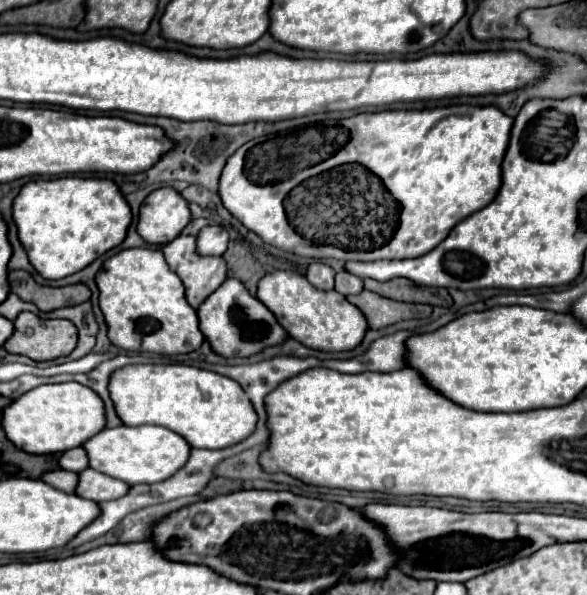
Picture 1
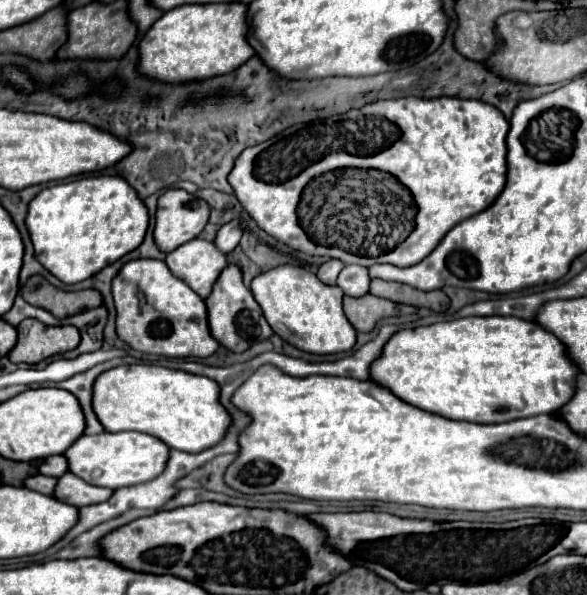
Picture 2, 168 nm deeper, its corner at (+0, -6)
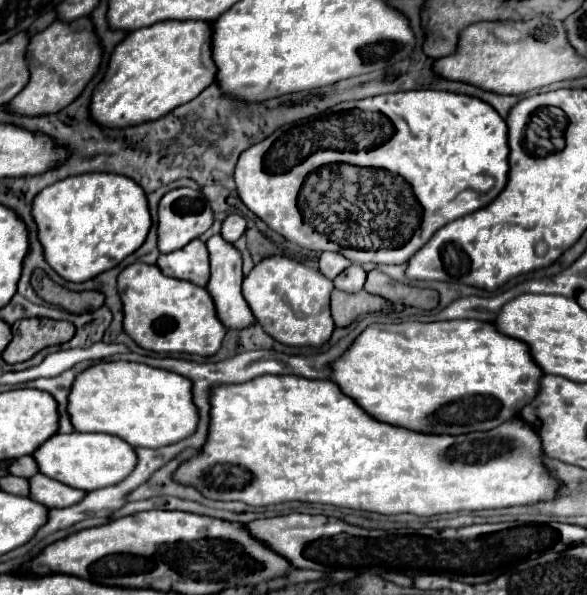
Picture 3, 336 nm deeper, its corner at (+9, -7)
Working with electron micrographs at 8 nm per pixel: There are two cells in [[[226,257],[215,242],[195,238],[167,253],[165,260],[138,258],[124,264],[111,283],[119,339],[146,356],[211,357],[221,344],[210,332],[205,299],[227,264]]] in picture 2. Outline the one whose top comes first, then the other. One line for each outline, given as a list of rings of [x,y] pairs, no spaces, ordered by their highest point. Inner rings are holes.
[[[195,238],[167,253],[165,262],[173,275],[183,279],[205,300],[227,264],[226,257],[215,242]]]
[[[134,259],[120,268],[111,283],[111,296],[116,316],[116,332],[119,339],[125,341],[133,350],[138,350],[146,356],[165,358],[211,357],[221,346],[210,332],[206,302],[198,293],[176,275],[173,275],[166,266],[165,260]]]

